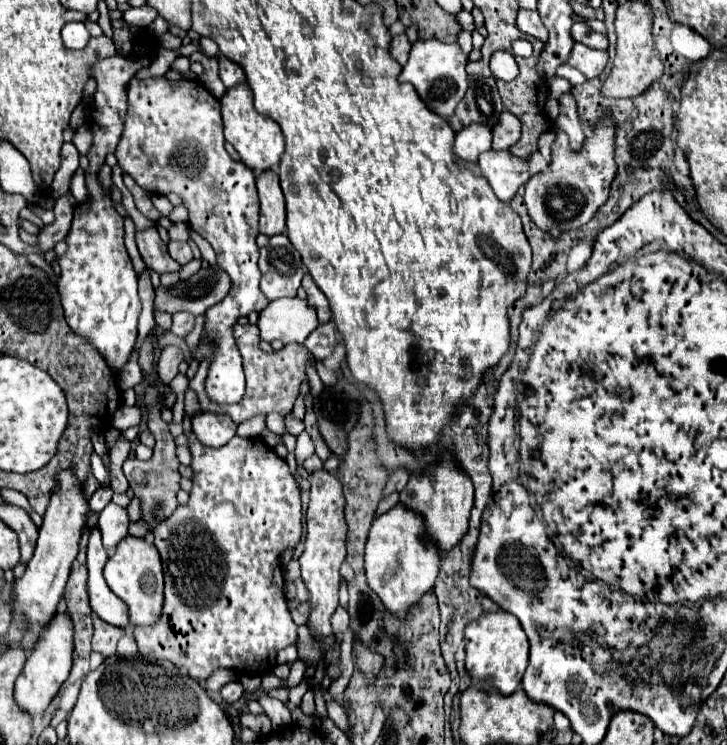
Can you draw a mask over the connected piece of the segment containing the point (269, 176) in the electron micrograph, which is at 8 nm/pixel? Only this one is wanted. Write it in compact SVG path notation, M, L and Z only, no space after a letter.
M269 168L257 176L259 192L259 232L275 236L285 232L285 198L279 186L277 168Z

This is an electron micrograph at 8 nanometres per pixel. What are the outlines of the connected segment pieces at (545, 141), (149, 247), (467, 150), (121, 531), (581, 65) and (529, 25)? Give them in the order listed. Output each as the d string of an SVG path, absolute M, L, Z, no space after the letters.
M553 130L543 132L538 140L538 150L547 162L551 162L551 146L556 134Z
M155 228L137 232L137 246L139 252L147 264L147 268L155 270L157 274L165 274L165 272L179 272L181 264L177 264L175 260L171 260L169 252L167 252L167 244L159 238Z
M469 124L455 136L455 154L467 162L475 162L481 152L491 148L491 130L485 124Z
M109 502L99 512L99 530L103 534L103 546L109 554L115 550L117 542L127 536L127 528L129 528L129 514L125 508Z
M575 44L569 66L581 70L587 78L597 78L605 70L607 60L609 60L607 50L593 50L589 46Z
M519 10L519 14L517 14L517 28L523 34L527 34L527 36L539 38L541 42L547 40L547 28L543 26L537 10L533 10L533 12L531 10Z

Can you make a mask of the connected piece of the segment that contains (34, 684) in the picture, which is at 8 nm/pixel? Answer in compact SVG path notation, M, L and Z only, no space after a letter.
M57 612L51 622L43 626L43 632L39 634L31 656L25 662L23 672L19 674L15 682L15 700L17 704L29 712L31 716L43 716L45 708L53 700L53 696L59 692L61 684L67 680L71 672L71 660L73 660L73 620L67 612Z

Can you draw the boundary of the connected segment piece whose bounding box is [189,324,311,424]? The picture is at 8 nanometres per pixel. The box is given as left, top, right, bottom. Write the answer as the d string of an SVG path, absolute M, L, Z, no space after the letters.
M235 324L235 340L237 340L237 348L243 356L243 368L245 368L245 396L241 402L237 404L215 404L213 400L209 400L207 392L205 392L205 378L207 378L207 362L199 364L199 370L195 374L195 378L189 382L189 388L193 388L199 396L199 404L201 410L205 412L225 412L229 414L237 424L241 424L243 420L257 416L257 414L269 414L269 412L277 412L281 416L287 416L293 410L293 404L299 396L299 386L305 378L305 362L311 360L311 354L297 344L289 344L283 346L279 352L273 354L265 354L259 346L257 346L257 326L255 324Z

